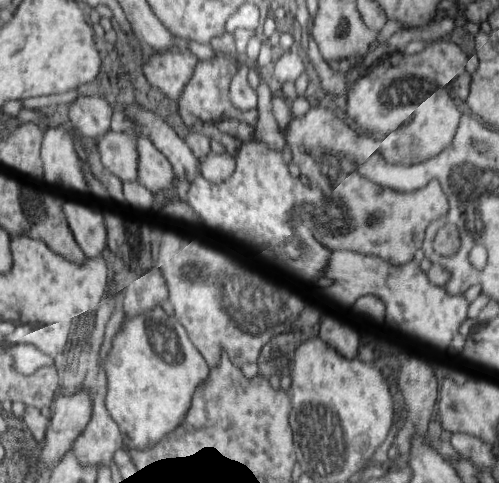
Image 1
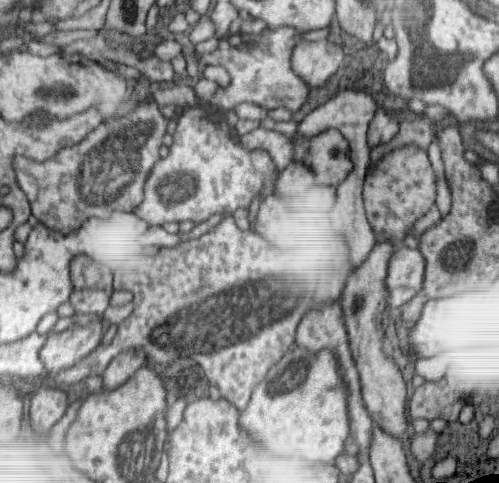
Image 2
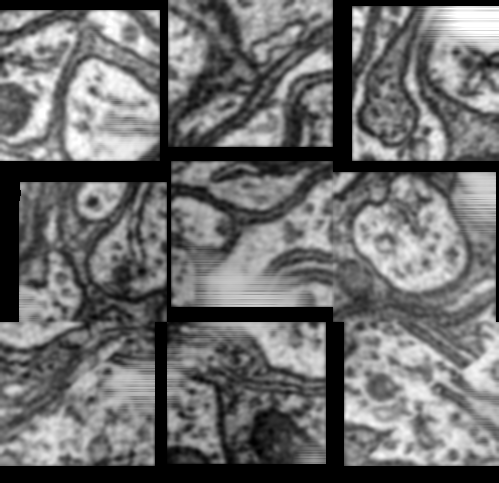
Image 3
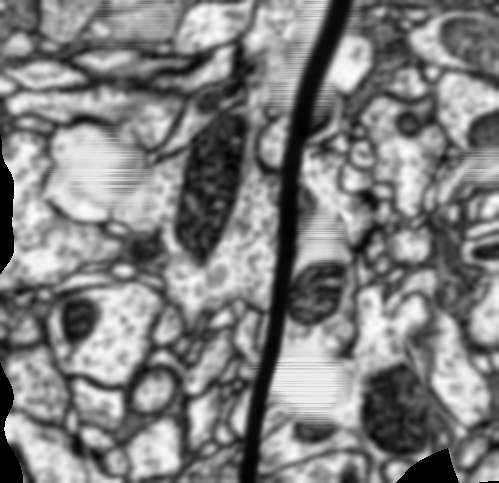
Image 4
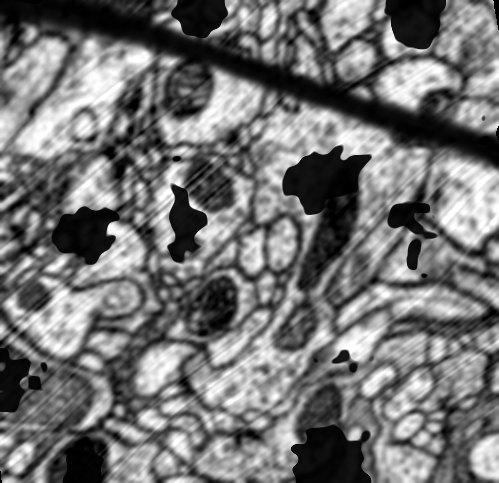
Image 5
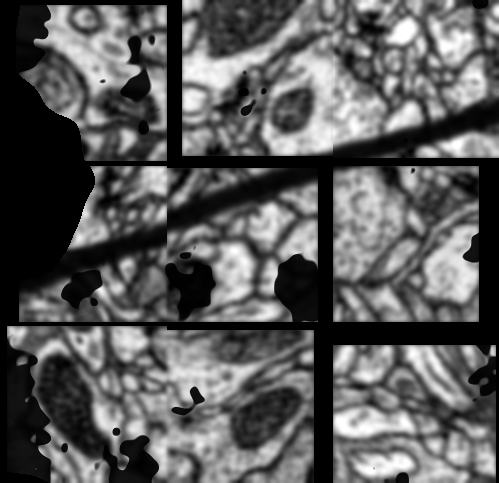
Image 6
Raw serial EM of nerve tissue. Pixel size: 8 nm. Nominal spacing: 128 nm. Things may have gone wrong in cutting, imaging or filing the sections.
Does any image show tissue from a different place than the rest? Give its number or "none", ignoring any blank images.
3

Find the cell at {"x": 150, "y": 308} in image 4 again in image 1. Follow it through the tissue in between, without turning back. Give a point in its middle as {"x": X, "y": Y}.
{"x": 338, "y": 416}

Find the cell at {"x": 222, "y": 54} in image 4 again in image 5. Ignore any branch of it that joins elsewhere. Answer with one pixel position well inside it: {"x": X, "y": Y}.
{"x": 429, "y": 304}

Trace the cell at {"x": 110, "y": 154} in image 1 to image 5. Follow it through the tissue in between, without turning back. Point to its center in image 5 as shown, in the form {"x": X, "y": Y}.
{"x": 224, "y": 301}

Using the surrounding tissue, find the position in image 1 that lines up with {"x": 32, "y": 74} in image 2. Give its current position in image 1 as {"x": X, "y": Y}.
{"x": 439, "y": 63}

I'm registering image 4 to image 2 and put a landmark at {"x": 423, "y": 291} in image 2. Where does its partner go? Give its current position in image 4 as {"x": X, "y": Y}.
{"x": 191, "y": 1}

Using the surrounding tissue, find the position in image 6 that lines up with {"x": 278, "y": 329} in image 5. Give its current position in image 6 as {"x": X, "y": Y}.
{"x": 253, "y": 339}

